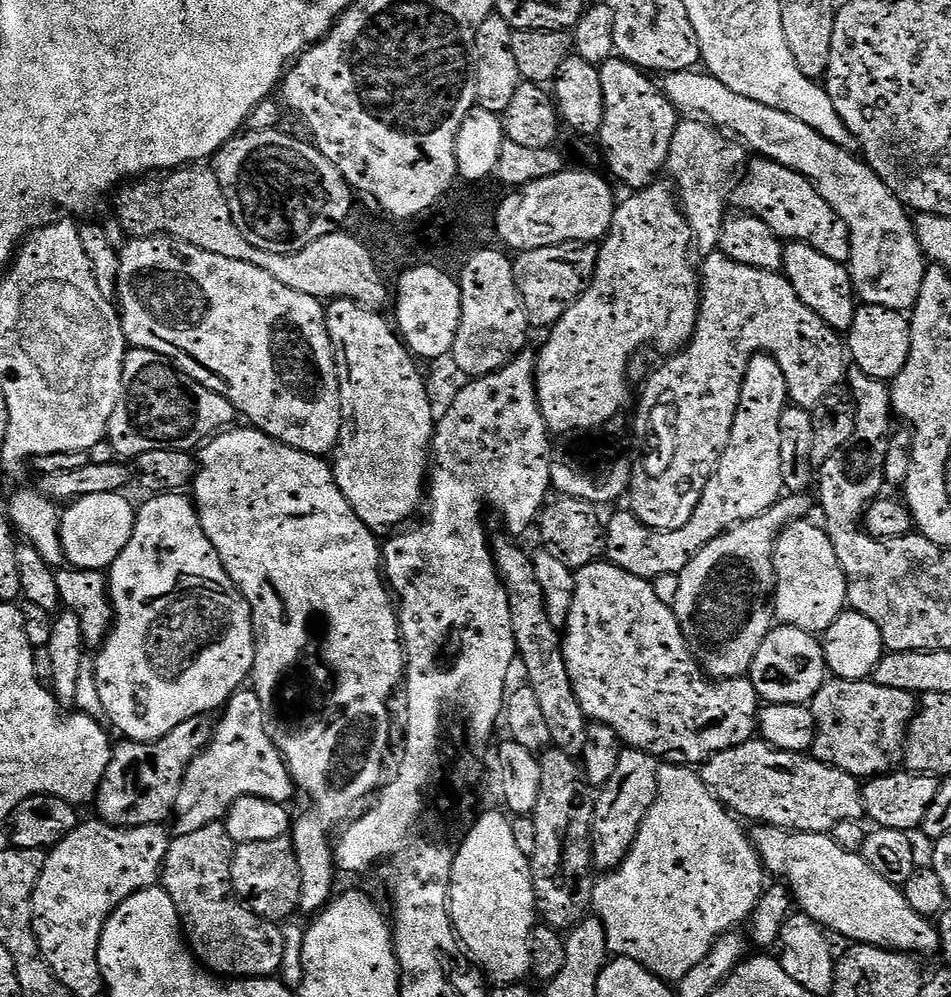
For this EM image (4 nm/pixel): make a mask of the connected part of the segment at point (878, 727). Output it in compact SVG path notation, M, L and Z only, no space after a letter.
M829 679L811 700L810 707L816 719L816 740L810 752L822 763L842 770L867 782L877 776L887 776L897 771L904 762L904 750L908 743L908 728L918 711L918 700L906 690L890 690L890 686L878 686L875 680Z

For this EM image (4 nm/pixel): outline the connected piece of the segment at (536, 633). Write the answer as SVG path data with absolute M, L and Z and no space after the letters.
M493 535L490 547L496 573L504 584L506 598L510 598L510 614L519 663L524 663L524 672L528 675L527 683L534 690L534 694L538 694L542 714L546 717L546 726L550 726L553 745L563 752L579 753L582 740L578 732L576 736L576 716L578 717L580 712L580 703L570 682L570 674L566 670L561 629L554 627L550 622L550 614L546 614L546 598L542 594L542 586L538 583L533 557L527 556L511 535L503 535Z

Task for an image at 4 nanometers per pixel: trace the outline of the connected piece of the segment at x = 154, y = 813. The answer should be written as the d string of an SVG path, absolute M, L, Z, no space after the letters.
M205 714L182 722L182 726L174 726L174 730L170 730L170 734L166 734L161 740L121 739L113 749L110 766L106 768L106 774L96 791L95 815L105 824L113 824L115 828L137 828L151 824L164 824L167 821L167 816L169 815L169 819L176 811L178 794L180 789L184 787L184 775L188 767L193 758L205 751L211 744L213 735L213 717Z

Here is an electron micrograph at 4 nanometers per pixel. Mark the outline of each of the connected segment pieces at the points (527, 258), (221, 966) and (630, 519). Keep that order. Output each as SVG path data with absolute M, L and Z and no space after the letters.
M566 242L521 252L512 260L514 282L518 286L518 294L522 294L528 322L533 329L551 329L562 314L566 314L566 310L570 310L570 306L582 298L592 284L599 253L599 247L593 242Z
M223 823L202 826L194 834L176 836L168 845L164 859L162 886L180 912L182 931L197 961L207 971L221 978L272 978L281 971L284 956L284 933L279 923L254 914L232 891L232 859L236 845Z
M766 352L750 358L742 378L742 390L732 428L726 433L724 453L710 478L706 490L690 518L681 528L661 530L643 524L629 510L607 517L607 563L618 566L643 580L655 581L660 575L682 571L714 538L726 534L734 526L750 518L758 518L774 506L785 491L782 482L782 449L778 426L782 410L790 403L786 377L775 357Z

